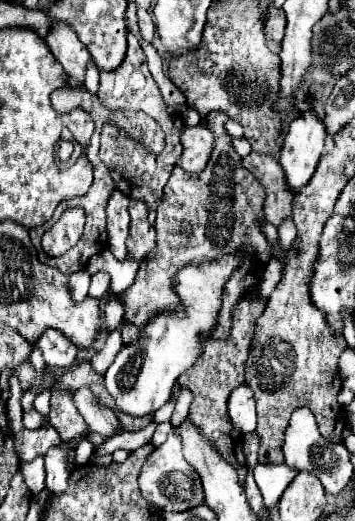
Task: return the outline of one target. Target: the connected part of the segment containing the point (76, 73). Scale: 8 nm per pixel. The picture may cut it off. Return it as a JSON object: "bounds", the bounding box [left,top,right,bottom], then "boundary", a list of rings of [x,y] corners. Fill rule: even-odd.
{"bounds":[46,23,90,89],"boundary":[[[56,23],[54,29],[50,29],[46,43],[68,75],[66,85],[70,89],[84,87],[84,77],[86,77],[90,53],[86,51],[84,43],[78,39],[76,31],[64,23]]]}

